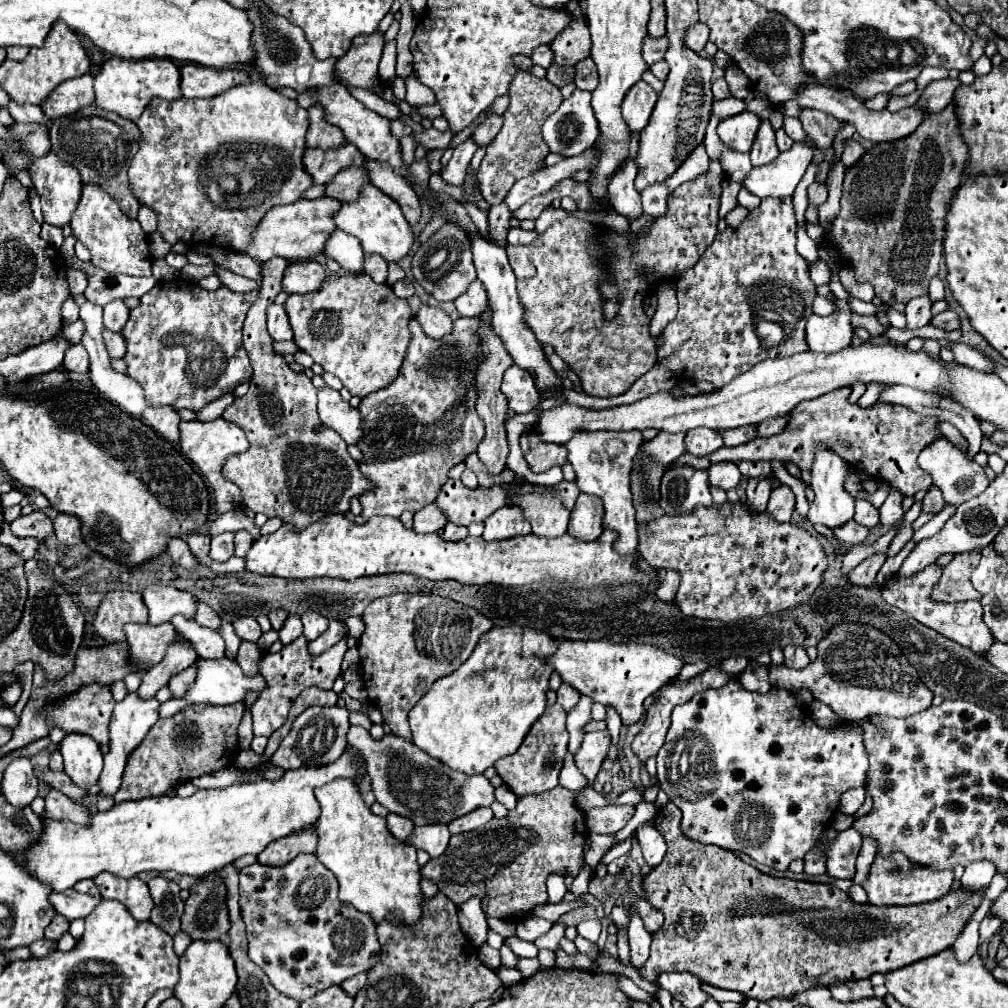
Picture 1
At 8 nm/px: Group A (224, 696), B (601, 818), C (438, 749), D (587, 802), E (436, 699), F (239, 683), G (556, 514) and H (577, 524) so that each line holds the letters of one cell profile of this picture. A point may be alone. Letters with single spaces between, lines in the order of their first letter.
A F
B
C E
D
G
H

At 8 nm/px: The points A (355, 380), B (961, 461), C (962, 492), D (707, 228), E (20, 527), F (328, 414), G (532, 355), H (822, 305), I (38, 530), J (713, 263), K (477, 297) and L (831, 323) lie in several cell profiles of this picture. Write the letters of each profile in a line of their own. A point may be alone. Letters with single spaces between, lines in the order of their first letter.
A
B C
D
E I
F
G
H
J
K
L

